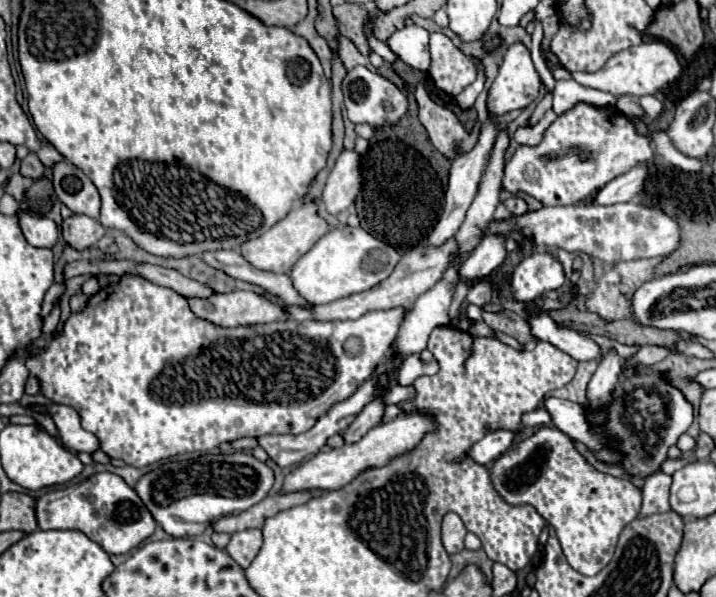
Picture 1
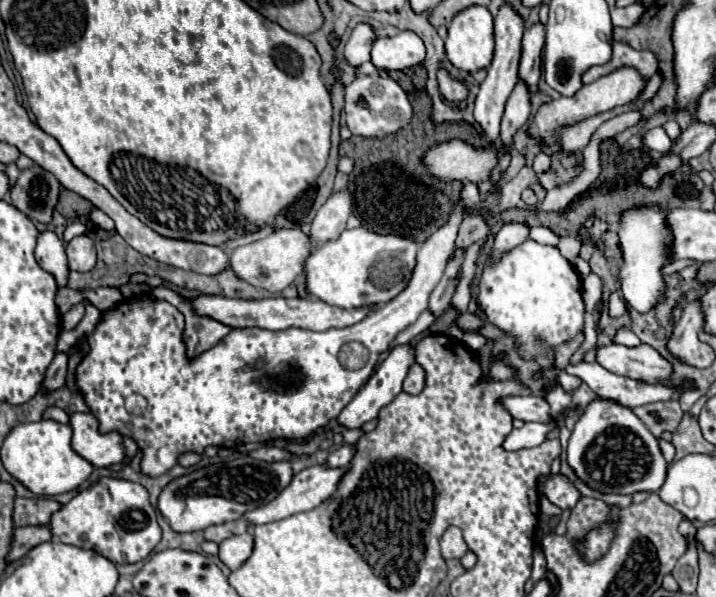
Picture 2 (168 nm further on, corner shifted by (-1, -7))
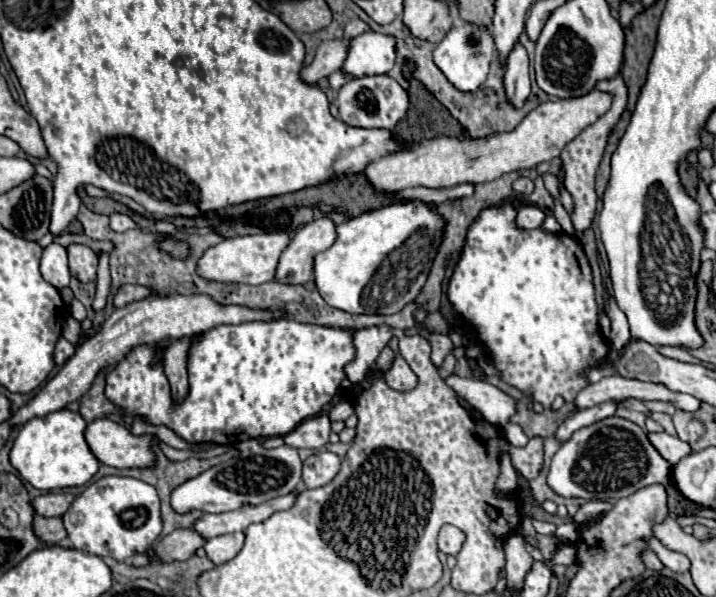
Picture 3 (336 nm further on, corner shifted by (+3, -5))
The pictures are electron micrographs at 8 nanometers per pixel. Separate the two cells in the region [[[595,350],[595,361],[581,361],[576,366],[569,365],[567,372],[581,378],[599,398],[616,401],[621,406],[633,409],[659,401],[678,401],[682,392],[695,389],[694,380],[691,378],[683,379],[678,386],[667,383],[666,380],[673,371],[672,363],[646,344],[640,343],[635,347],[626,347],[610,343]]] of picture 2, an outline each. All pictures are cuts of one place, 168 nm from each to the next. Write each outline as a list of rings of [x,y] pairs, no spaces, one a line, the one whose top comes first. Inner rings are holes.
[[[610,343],[595,350],[595,362],[600,366],[614,374],[634,378],[637,381],[666,382],[673,371],[670,361],[643,343],[636,344],[635,347]]]
[[[581,361],[576,364],[576,366],[569,365],[567,367],[567,372],[570,375],[576,375],[578,378],[581,378],[585,385],[593,389],[593,393],[597,394],[597,397],[609,401],[616,401],[618,404],[621,404],[621,406],[627,406],[631,409],[659,401],[678,401],[682,392],[695,389],[694,380],[691,378],[683,379],[678,386],[672,386],[663,381],[653,383],[637,381],[637,379],[634,378],[614,374],[606,370],[603,366],[600,366],[599,363],[595,361]]]

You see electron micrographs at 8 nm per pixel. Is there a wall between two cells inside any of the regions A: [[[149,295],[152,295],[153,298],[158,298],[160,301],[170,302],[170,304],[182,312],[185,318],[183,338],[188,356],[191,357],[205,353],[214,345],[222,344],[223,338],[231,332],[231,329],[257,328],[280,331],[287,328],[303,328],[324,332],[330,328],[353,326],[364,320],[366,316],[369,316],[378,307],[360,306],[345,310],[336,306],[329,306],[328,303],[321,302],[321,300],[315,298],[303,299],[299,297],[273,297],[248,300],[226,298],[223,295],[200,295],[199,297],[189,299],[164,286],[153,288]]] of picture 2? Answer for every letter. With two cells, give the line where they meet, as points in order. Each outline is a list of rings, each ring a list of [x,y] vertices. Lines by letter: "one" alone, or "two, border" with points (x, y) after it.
A: two, border (191, 299), (189, 303), (195, 312), (226, 324), (230, 329)

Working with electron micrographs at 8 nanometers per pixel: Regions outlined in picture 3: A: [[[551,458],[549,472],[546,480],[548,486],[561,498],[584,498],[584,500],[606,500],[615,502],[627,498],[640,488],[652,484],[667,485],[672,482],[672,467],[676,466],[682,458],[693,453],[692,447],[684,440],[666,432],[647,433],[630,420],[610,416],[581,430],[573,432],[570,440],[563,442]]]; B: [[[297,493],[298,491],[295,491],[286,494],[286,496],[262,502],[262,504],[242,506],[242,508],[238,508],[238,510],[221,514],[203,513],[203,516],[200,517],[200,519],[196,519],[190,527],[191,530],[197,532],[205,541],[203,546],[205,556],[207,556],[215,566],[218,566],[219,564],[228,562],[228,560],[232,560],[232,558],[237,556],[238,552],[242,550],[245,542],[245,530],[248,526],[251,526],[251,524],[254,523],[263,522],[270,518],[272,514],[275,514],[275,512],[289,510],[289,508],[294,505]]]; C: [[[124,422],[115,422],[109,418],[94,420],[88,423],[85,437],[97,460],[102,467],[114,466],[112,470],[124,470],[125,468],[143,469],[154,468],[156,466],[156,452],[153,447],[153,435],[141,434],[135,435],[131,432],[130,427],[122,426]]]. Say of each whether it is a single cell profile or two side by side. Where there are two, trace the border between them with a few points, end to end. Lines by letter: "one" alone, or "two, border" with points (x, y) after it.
A: two, border (647, 433), (646, 437), (651, 445), (672, 466)
B: two, border (244, 533), (242, 531), (221, 533), (205, 541)
C: one

